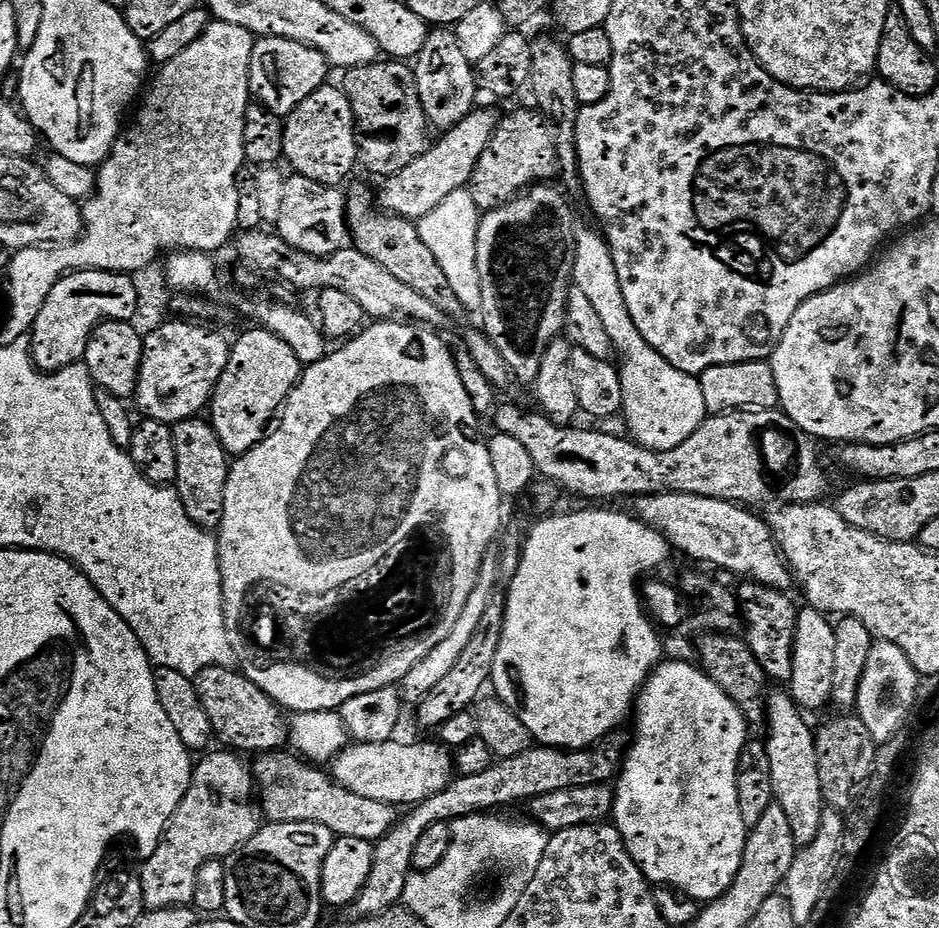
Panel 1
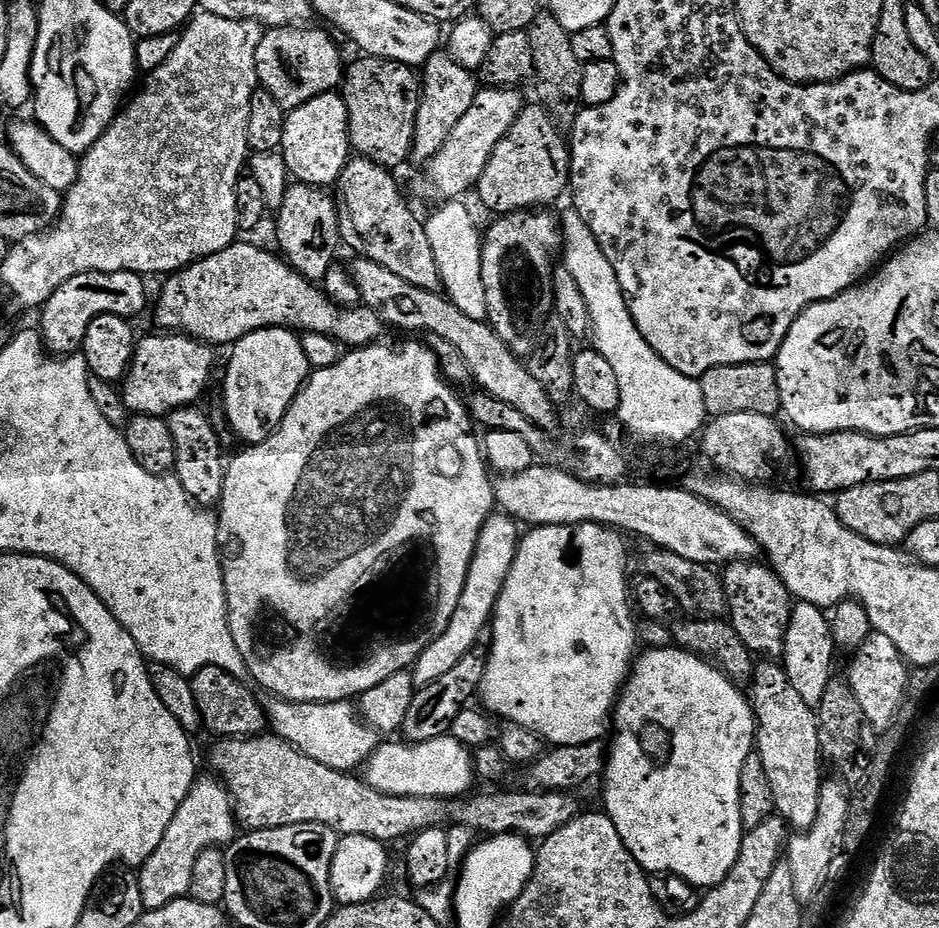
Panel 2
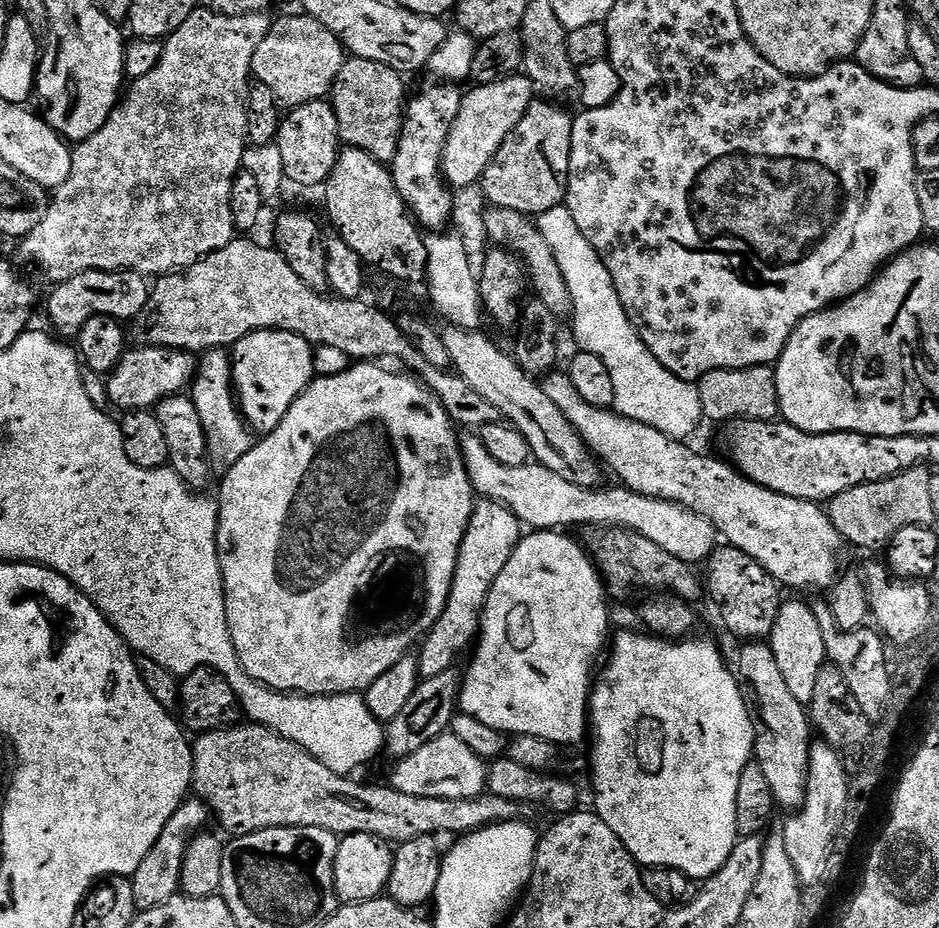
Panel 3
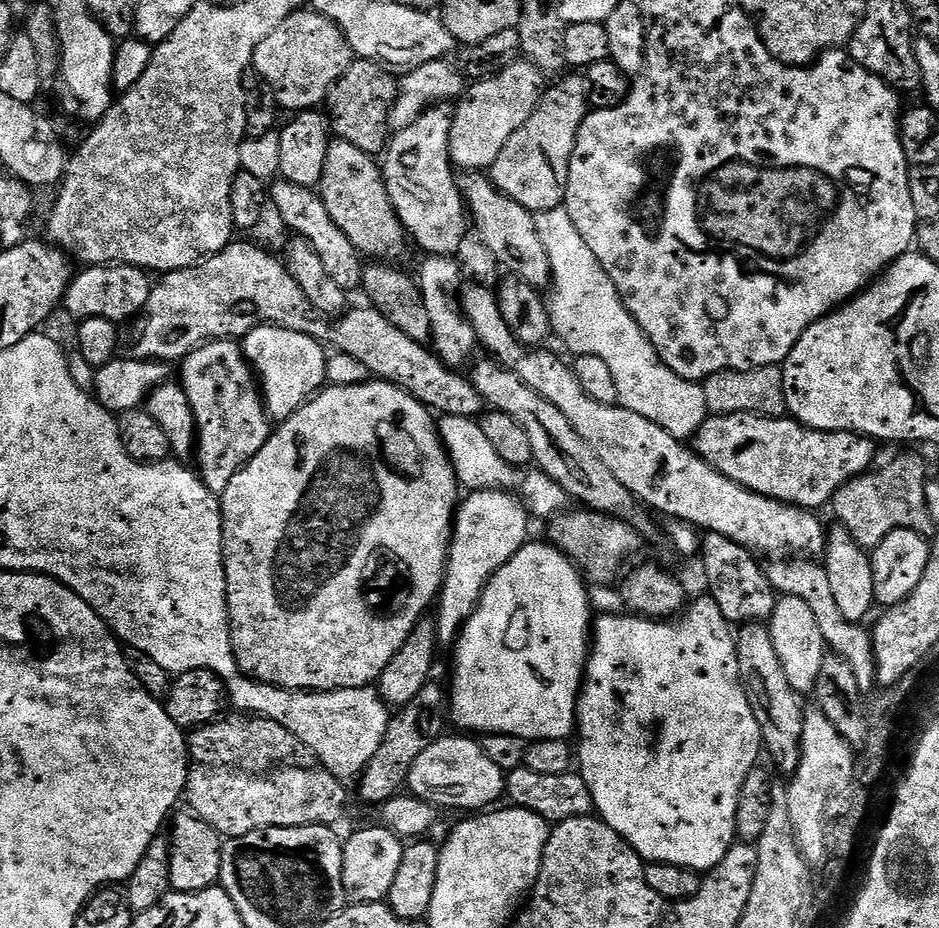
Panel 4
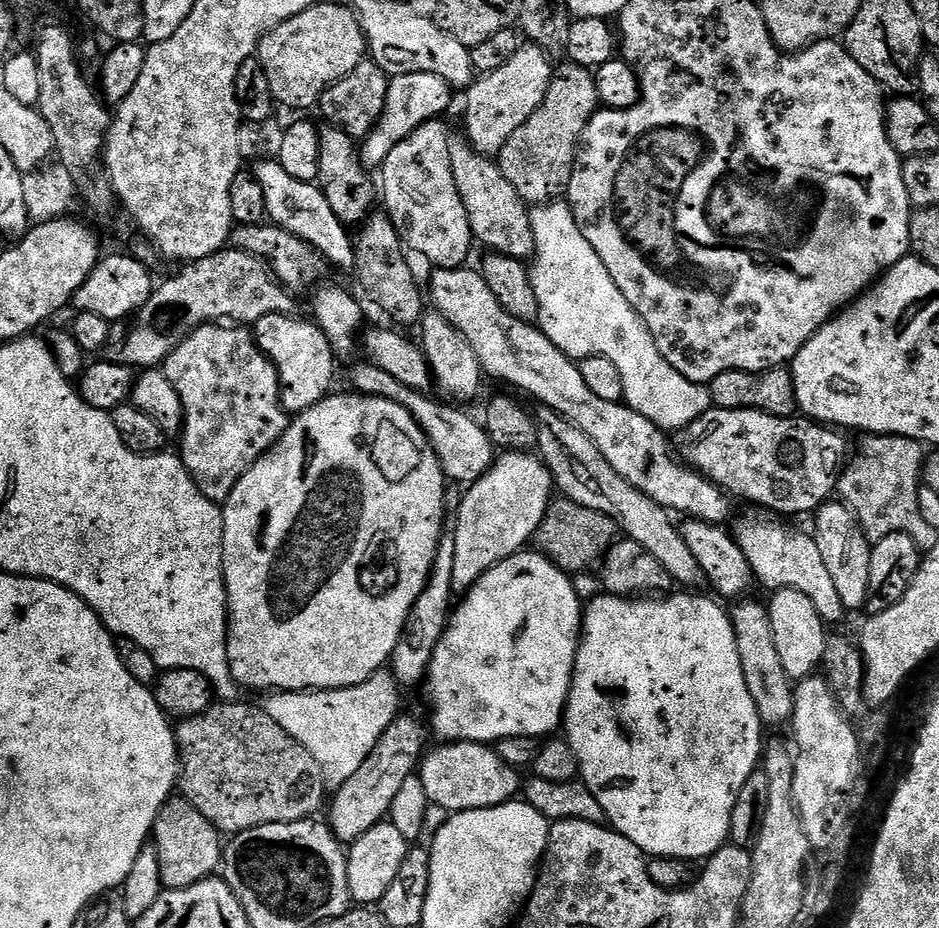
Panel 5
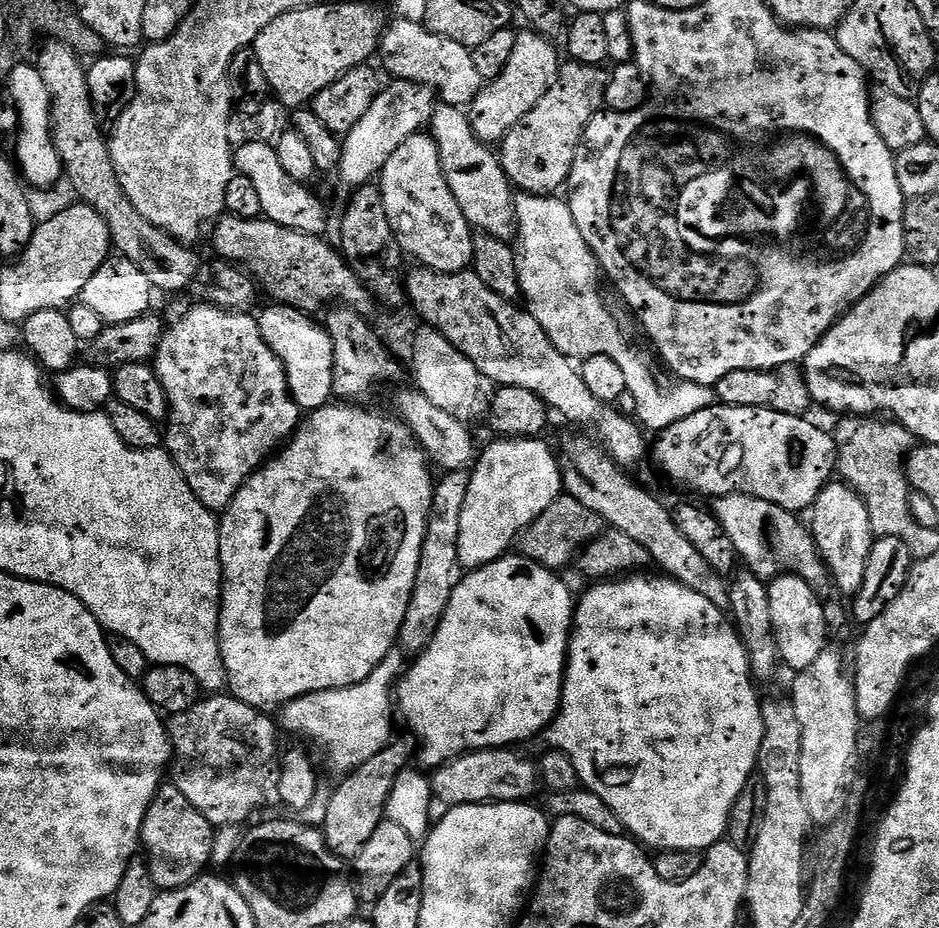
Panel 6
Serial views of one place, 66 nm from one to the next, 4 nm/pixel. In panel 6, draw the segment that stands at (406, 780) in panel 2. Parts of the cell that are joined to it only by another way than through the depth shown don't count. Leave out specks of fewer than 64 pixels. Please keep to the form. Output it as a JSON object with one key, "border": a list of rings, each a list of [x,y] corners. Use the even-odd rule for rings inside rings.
{"border":[[[482,748],[478,752],[466,752],[456,760],[442,768],[435,769],[431,773],[432,795],[437,801],[440,800],[444,806],[455,806],[458,804],[510,804],[513,802],[524,802],[535,794],[538,789],[538,768],[524,756],[519,756],[519,751],[508,748]]]}

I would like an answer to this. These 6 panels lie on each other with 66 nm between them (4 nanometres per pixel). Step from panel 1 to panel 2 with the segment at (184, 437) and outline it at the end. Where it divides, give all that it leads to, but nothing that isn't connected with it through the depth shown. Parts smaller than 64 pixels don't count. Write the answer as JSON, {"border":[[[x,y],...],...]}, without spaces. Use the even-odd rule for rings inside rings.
{"border":[[[189,406],[169,412],[167,417],[170,438],[174,438],[176,467],[174,479],[188,499],[197,506],[216,506],[220,503],[224,485],[226,456],[220,453],[220,440],[200,406]]]}

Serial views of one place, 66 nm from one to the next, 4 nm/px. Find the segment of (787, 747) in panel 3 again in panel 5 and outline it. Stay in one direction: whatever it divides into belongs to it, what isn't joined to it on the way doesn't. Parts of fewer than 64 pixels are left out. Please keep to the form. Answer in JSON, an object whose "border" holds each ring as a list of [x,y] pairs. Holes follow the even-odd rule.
{"border":[[[744,598],[733,603],[730,615],[734,626],[734,638],[738,642],[738,658],[742,658],[746,690],[750,690],[750,698],[754,698],[754,706],[760,715],[761,724],[772,729],[779,724],[787,725],[791,721],[794,710],[794,682],[786,674],[786,666],[782,666],[778,646],[774,646],[774,626],[770,622],[767,607],[752,599]]]}

